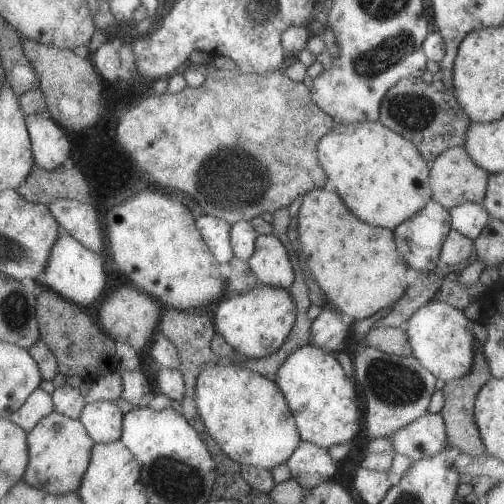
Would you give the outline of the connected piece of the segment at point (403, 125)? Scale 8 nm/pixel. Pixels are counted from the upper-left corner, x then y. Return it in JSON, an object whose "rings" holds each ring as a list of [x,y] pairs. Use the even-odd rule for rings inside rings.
{"rings":[[[403,78],[388,89],[381,102],[381,115],[379,121],[395,133],[401,134],[416,145],[420,154],[428,161],[433,162],[435,158],[446,149],[452,147],[464,147],[465,136],[471,120],[466,114],[461,115],[458,109],[458,101],[444,81],[438,80],[432,83],[425,82],[422,78]]]}

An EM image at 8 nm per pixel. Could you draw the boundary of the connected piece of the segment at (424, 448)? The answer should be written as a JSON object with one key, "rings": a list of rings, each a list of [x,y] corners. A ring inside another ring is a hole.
{"rings":[[[424,413],[388,438],[394,452],[406,454],[412,462],[433,457],[447,445],[448,433],[440,413]]]}

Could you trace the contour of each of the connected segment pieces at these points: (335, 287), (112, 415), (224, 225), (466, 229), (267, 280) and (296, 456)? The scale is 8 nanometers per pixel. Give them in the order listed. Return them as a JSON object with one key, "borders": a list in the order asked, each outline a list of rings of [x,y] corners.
{"borders":[[[[311,190],[303,195],[302,199],[297,226],[301,249],[304,254],[308,254],[307,264],[327,300],[330,300],[329,304],[341,313],[349,314],[357,321],[397,303],[409,287],[406,282],[408,265],[398,252],[393,230],[362,222],[344,204],[336,191]]],[[[111,401],[86,403],[80,418],[95,443],[113,443],[121,440],[123,414]]],[[[202,215],[198,220],[195,220],[195,225],[211,253],[220,263],[229,262],[235,256],[231,243],[231,224],[229,222],[210,215]]],[[[464,203],[449,210],[451,228],[474,241],[487,228],[491,216],[478,203]]],[[[274,234],[258,235],[256,250],[247,260],[260,284],[280,287],[290,291],[294,270],[284,244]]],[[[301,441],[298,448],[286,462],[292,479],[296,479],[304,489],[311,489],[338,472],[338,461],[321,447],[310,441]]]]}

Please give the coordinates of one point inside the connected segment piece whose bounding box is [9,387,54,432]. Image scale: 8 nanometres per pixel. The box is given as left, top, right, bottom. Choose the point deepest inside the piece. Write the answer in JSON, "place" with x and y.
{"place":[39,404]}

